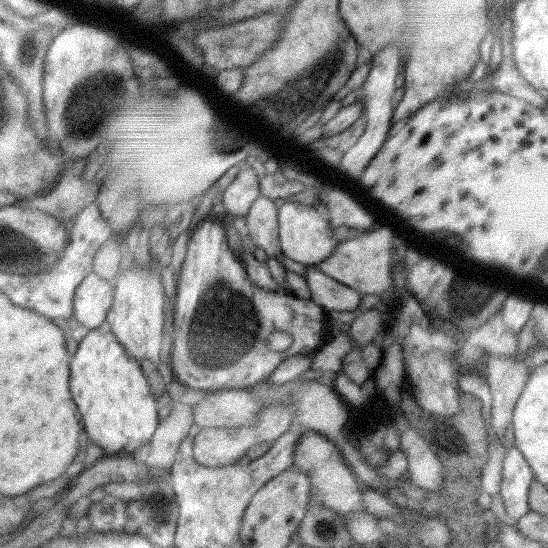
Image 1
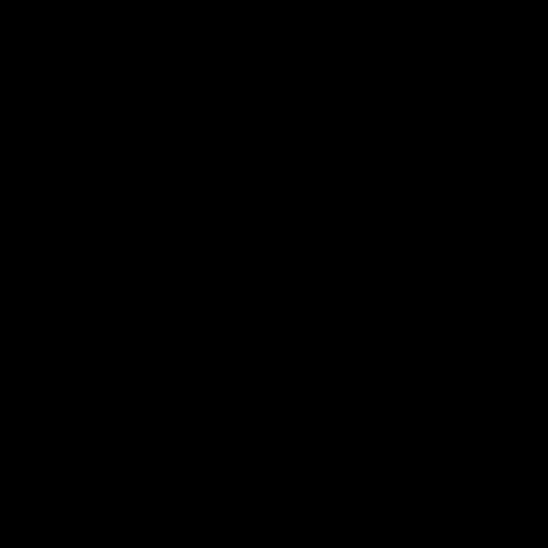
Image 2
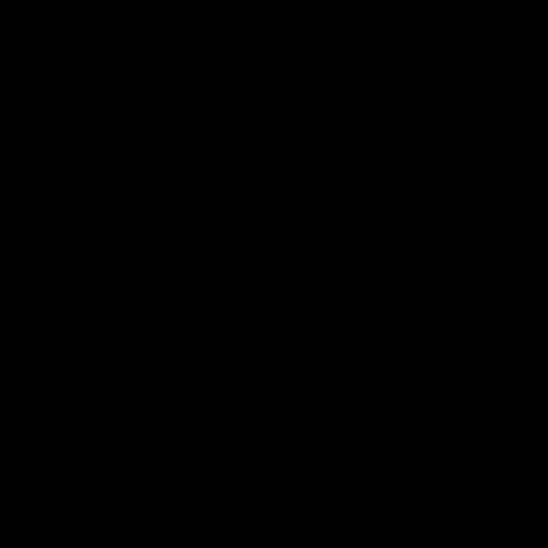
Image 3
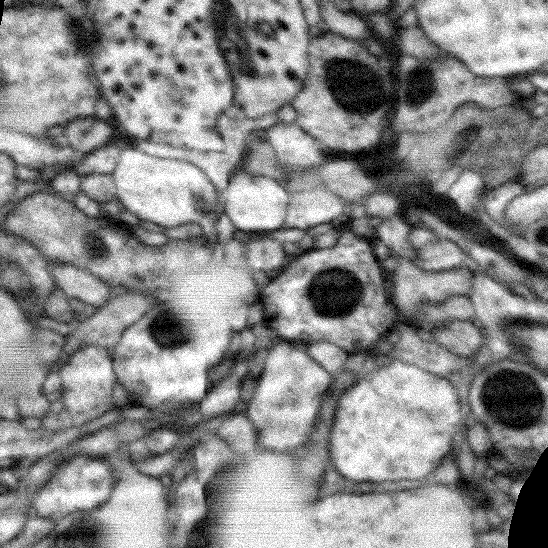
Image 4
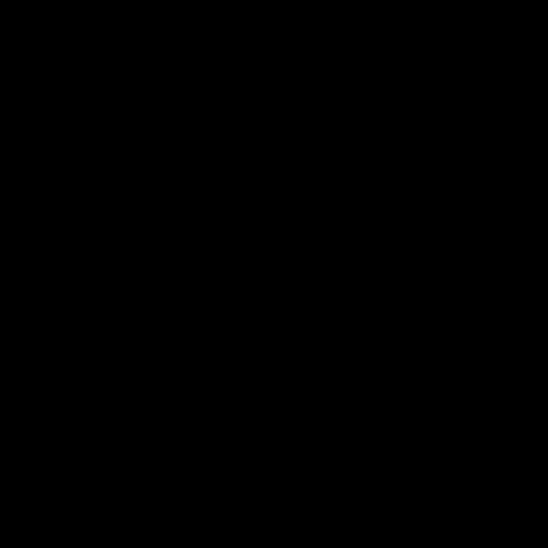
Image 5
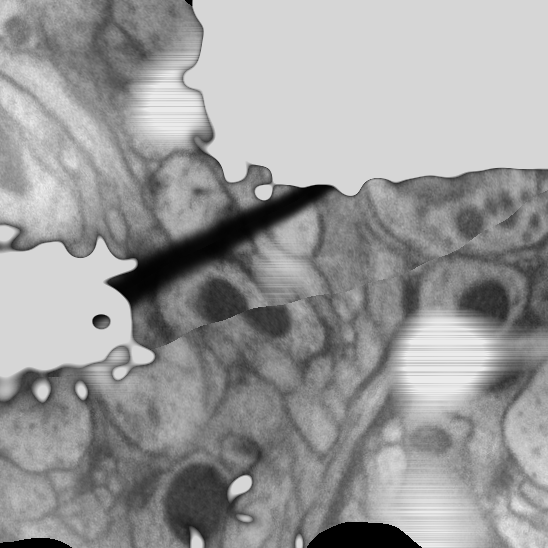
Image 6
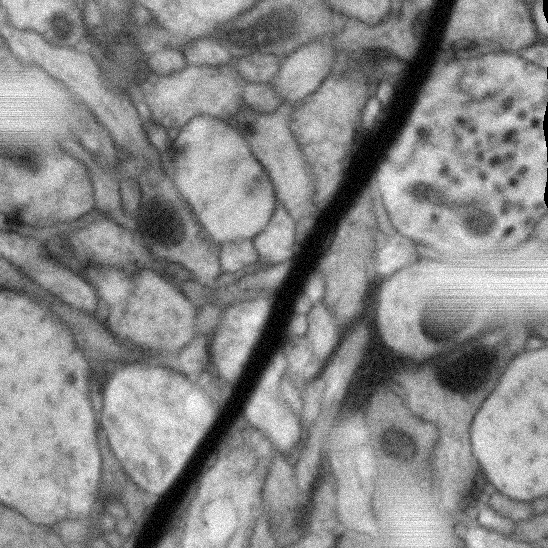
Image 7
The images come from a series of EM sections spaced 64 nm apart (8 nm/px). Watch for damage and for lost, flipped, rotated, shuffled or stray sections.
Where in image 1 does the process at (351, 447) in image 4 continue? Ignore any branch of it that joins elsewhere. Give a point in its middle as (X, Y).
(119, 409)

